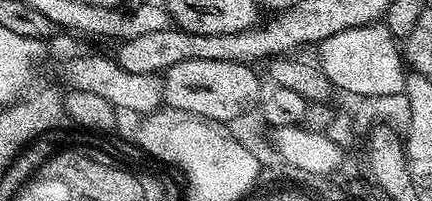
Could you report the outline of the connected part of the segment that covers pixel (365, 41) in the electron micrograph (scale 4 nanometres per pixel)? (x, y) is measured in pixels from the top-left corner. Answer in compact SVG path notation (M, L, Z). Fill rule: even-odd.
M371 23L359 28L348 28L328 39L319 42L320 59L318 65L333 88L338 88L354 95L353 97L403 94L406 87L406 67L404 57L397 41L382 23Z

